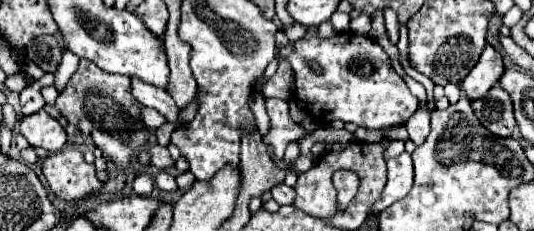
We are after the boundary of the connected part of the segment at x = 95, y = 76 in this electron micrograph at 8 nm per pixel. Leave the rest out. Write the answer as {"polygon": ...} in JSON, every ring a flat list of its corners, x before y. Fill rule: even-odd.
{"polygon":[[80,61,78,71,70,77,66,89,58,95,56,109,60,115,74,127,80,129,86,137,92,137,94,145,112,159,118,167,128,167,128,161,146,149,148,129,142,129,138,121,138,101,130,93,130,79,126,75,114,75,98,69,92,61]]}

